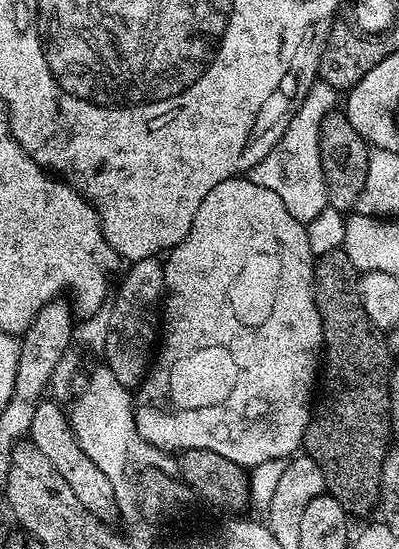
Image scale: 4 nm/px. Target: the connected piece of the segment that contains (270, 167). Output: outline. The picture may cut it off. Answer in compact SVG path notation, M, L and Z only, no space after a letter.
M318 81L304 92L303 99L305 104L302 107L300 104L294 110L281 140L271 149L271 153L258 158L257 164L249 168L247 177L255 185L263 185L263 189L279 193L283 205L287 205L287 213L307 225L329 206L329 194L321 164L321 122L338 106L339 91Z

